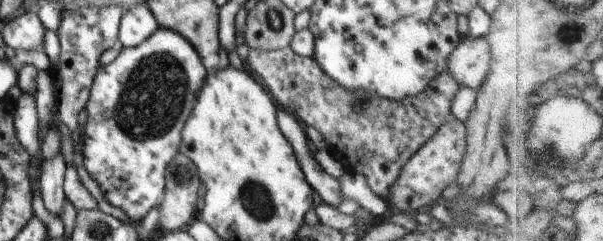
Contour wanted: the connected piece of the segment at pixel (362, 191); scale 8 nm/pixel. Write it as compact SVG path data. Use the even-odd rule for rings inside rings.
M347 172L339 179L342 186L342 197L356 200L361 208L374 216L388 214L389 204L380 199L367 184L367 175Z

